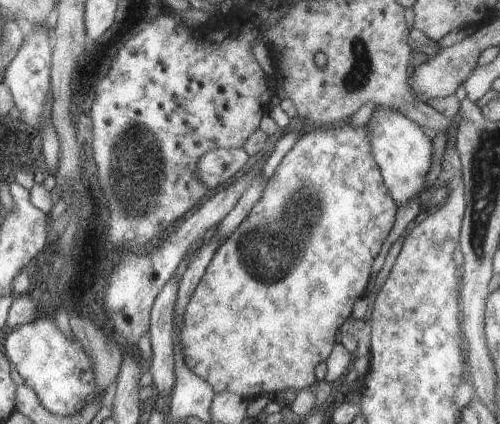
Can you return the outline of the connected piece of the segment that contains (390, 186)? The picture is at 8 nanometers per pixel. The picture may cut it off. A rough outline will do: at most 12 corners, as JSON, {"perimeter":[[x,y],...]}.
{"perimeter":[[376,107],[374,160],[397,207],[417,198],[434,161],[432,137]]}

